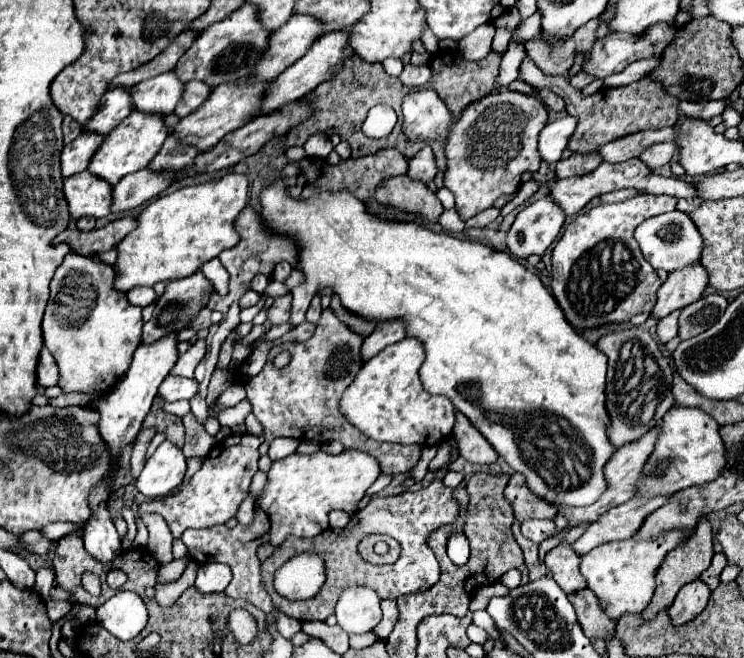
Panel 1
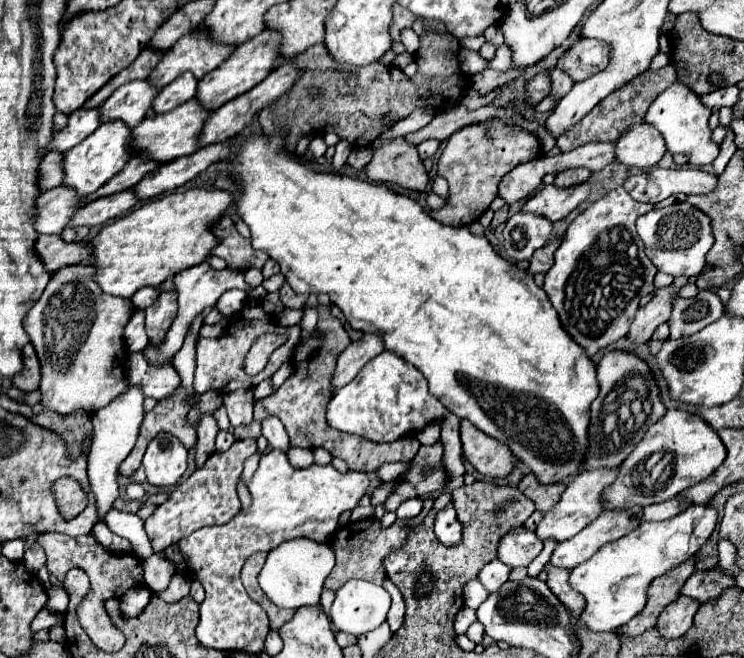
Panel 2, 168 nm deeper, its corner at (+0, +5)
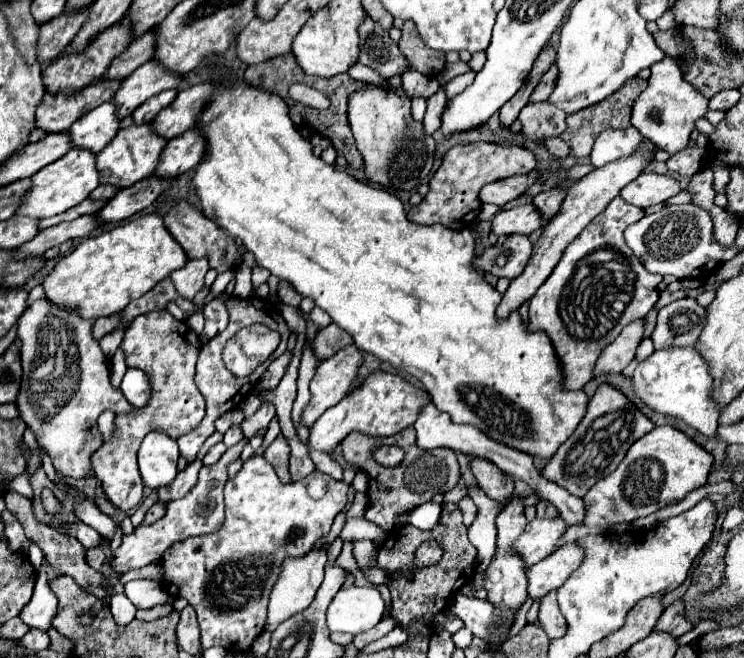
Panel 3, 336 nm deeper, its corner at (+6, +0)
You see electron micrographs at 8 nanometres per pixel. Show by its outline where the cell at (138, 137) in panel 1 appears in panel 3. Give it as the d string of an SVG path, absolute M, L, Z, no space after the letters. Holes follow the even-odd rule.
M70 149L64 157L60 157L58 161L46 165L38 173L34 173L32 185L30 185L28 193L24 195L24 203L16 209L14 215L28 215L32 219L44 219L44 217L64 213L70 207L82 203L82 199L88 197L92 193L92 189L98 187L94 159L96 159L96 155L92 155L88 151L72 151Z

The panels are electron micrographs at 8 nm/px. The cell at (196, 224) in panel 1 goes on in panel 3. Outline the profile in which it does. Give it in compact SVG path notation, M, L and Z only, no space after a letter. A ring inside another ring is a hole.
M144 215L114 227L98 237L82 241L72 253L62 257L42 279L44 299L58 309L74 311L84 319L98 319L120 313L130 299L148 293L160 279L180 269L188 261L182 247L170 237L160 215Z

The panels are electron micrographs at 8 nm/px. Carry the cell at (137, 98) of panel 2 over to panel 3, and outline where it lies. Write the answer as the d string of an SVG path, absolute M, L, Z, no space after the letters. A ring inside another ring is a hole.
M112 101L102 103L100 107L72 123L72 127L68 129L70 143L76 149L98 153L106 143L110 143L112 135L116 135L118 123L120 119L116 117L116 107L112 107Z

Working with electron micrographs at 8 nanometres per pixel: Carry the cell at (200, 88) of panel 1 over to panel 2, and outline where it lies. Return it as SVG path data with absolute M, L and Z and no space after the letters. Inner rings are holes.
M182 74L174 82L170 82L168 86L162 88L162 92L158 94L152 108L156 112L170 112L170 110L182 106L184 102L188 102L190 98L194 98L196 90L198 90L198 80L192 74Z

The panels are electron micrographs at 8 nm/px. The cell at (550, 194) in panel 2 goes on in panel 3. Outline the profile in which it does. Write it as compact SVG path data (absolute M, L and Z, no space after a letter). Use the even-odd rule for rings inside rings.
M518 205L506 211L500 211L492 219L492 233L498 237L508 237L508 235L530 235L536 229L542 229L548 221L540 219L540 213L536 213L534 205Z

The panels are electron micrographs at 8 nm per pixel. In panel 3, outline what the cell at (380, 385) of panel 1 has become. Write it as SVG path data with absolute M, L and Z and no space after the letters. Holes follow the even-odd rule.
M374 371L360 389L346 395L336 407L330 407L320 415L320 419L310 427L308 445L316 451L330 453L346 435L352 431L364 431L368 435L396 435L398 431L414 425L420 407L430 401L430 395L424 389L414 387L400 375Z

